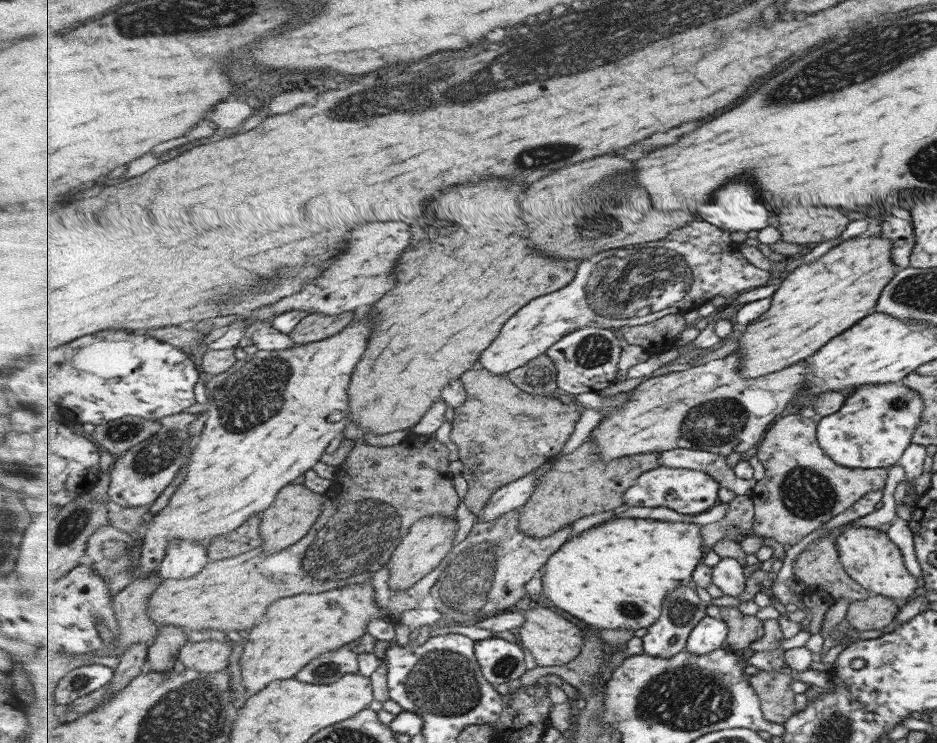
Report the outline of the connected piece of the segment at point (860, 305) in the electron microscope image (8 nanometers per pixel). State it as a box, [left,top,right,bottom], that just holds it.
[735,236,895,378]

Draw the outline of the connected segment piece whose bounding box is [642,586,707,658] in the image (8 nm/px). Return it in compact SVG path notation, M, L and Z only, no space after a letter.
M679 586L667 598L663 614L653 626L647 629L647 634L642 637L644 652L655 657L671 658L679 652L686 650L688 638L692 630L707 616L707 604L701 602L696 592L687 586Z

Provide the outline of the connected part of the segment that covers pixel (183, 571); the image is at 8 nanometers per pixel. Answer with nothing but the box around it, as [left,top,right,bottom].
[160,540,210,579]

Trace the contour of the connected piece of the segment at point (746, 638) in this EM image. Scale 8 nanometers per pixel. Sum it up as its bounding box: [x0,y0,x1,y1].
[721,607,765,652]

